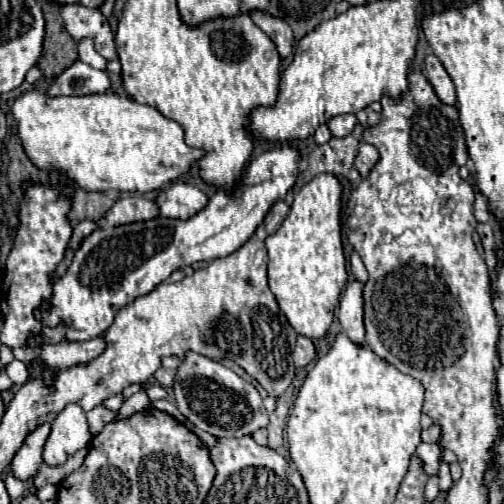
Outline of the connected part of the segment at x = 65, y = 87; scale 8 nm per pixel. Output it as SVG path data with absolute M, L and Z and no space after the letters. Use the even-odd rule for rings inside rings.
M76 60L70 68L66 68L54 82L46 88L50 98L54 96L88 96L102 94L110 88L110 80L106 72L94 70L92 66Z

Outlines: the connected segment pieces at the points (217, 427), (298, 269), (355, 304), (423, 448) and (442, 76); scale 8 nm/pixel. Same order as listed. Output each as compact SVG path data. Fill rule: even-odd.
M188 352L180 364L174 380L174 396L176 408L182 412L182 416L186 416L196 428L210 432L216 438L242 438L268 424L262 398L252 384L242 380L224 364L194 352Z
M314 176L294 196L282 226L266 238L268 286L290 326L306 338L322 338L328 332L342 286L348 280L340 244L340 196L342 186L336 176Z
M356 278L352 282L348 282L348 288L344 292L344 298L340 300L340 312L338 312L338 320L344 328L344 332L348 334L348 338L352 342L362 344L364 340L364 298L362 298L362 290L364 284L358 282Z
M420 444L416 448L416 454L422 458L424 462L424 470L434 476L438 472L438 464L440 464L440 456L442 456L442 448L440 444Z
M434 54L426 56L426 60L424 60L424 76L434 86L438 98L444 104L456 104L456 88L454 88L454 82L448 76L448 72L444 70L442 62Z

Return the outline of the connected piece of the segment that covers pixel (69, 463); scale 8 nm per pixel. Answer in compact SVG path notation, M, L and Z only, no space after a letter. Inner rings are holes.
M82 448L78 454L74 454L74 456L70 456L70 460L66 460L66 462L61 466L50 467L45 462L42 462L39 466L37 474L34 476L34 486L36 488L41 488L46 484L54 484L58 486L62 480L65 480L72 470L76 470L82 462L84 462L84 458L86 458L86 448Z

